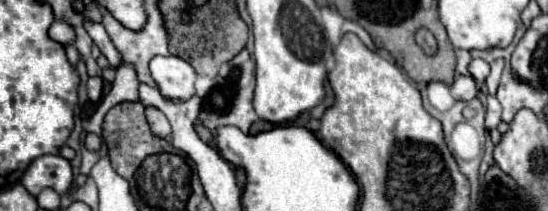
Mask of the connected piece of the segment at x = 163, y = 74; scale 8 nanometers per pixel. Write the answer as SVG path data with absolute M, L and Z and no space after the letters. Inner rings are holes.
M155 56L149 62L151 76L165 100L183 102L195 94L195 70L177 56Z

